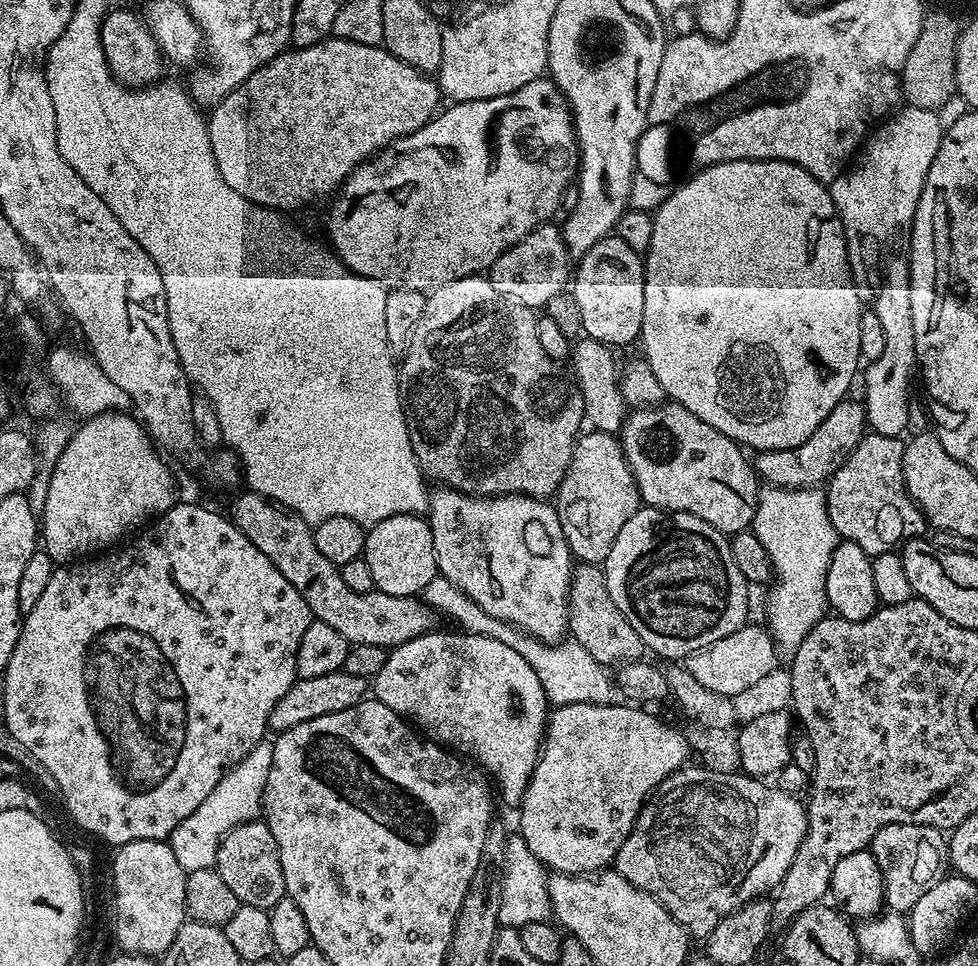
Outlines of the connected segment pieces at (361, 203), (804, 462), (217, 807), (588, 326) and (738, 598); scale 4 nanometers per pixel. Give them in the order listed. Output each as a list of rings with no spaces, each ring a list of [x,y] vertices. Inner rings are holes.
[[[541,78],[498,98],[462,100],[449,103],[447,106],[449,108],[445,107],[443,111],[433,116],[426,127],[419,128],[409,136],[398,138],[392,144],[387,144],[381,152],[356,167],[331,197],[332,205],[328,208],[327,243],[331,251],[335,252],[352,272],[360,276],[371,276],[378,281],[396,280],[392,282],[403,282],[407,287],[417,290],[431,290],[446,282],[454,282],[458,278],[487,273],[492,263],[507,248],[514,247],[518,241],[526,238],[526,234],[530,234],[542,224],[549,223],[553,219],[552,215],[555,212],[557,214],[561,207],[563,192],[577,179],[580,149],[576,146],[576,130],[572,127],[572,109],[569,108],[568,99],[560,93],[560,88],[555,82],[550,78]]]
[[[845,398],[838,406],[802,442],[802,446],[794,446],[790,450],[770,450],[769,452],[756,452],[754,467],[757,477],[765,485],[779,486],[782,488],[814,488],[823,485],[836,473],[838,466],[850,458],[854,446],[866,435],[866,421],[864,419],[864,406],[859,399]]]
[[[261,742],[254,746],[254,750],[250,750],[242,762],[233,766],[218,782],[218,786],[214,786],[214,790],[210,790],[206,802],[202,802],[202,806],[198,806],[198,810],[194,810],[186,822],[174,829],[170,843],[174,858],[178,858],[178,866],[182,866],[185,873],[215,868],[220,838],[231,828],[237,828],[247,820],[257,819],[262,808],[266,778],[270,778],[270,762],[274,762],[272,744]]]
[[[610,235],[602,238],[602,242],[596,243],[590,250],[586,250],[584,256],[579,257],[574,275],[570,280],[570,291],[574,302],[578,302],[578,311],[582,314],[583,335],[589,340],[597,340],[609,346],[616,344],[636,344],[642,330],[642,318],[646,306],[646,294],[644,293],[644,260],[641,253],[630,250],[622,238]]]
[[[641,506],[634,518],[622,526],[618,538],[614,538],[614,546],[610,546],[610,554],[604,559],[604,577],[614,606],[618,606],[618,610],[626,614],[626,622],[638,630],[638,638],[642,638],[649,653],[657,652],[668,662],[680,662],[694,654],[694,650],[702,650],[702,646],[710,646],[710,642],[718,642],[718,638],[726,638],[726,634],[734,634],[734,630],[749,623],[750,585],[742,578],[734,554],[730,554],[728,541],[725,533],[714,530],[714,526],[702,522],[702,518],[694,518],[694,514],[665,512],[647,506]]]

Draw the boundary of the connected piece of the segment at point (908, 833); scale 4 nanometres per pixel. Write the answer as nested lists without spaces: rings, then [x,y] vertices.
[[[921,824],[882,826],[882,830],[874,834],[870,851],[878,862],[878,870],[882,870],[884,903],[899,914],[911,912],[914,902],[920,901],[928,891],[938,886],[950,868],[945,833],[939,828]]]

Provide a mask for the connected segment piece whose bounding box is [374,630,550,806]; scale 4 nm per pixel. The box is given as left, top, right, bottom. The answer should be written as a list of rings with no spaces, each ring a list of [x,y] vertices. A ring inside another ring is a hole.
[[[463,630],[440,631],[422,634],[388,652],[386,666],[382,666],[374,678],[375,699],[411,721],[429,740],[451,746],[457,753],[471,758],[494,781],[499,799],[501,796],[506,803],[519,805],[540,756],[544,730],[548,727],[550,705],[542,682],[538,682],[534,666],[530,666],[518,650],[503,642]]]

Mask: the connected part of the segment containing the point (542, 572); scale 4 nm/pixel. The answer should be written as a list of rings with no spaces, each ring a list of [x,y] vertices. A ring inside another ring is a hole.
[[[440,486],[428,497],[426,519],[434,538],[436,571],[450,580],[486,614],[504,620],[536,640],[555,644],[568,632],[568,587],[574,557],[562,534],[562,522],[547,499],[534,496],[470,496]]]

